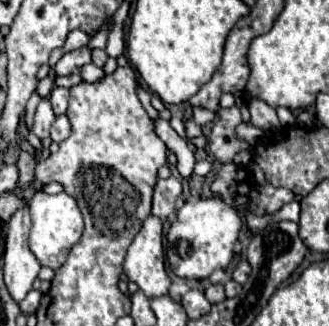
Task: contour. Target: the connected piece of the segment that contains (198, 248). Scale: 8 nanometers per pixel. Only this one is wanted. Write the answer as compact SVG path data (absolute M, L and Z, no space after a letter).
M221 197L201 199L197 203L185 203L167 233L167 259L177 277L183 279L207 279L215 269L225 269L235 253L235 243L243 221L239 213L223 203Z

